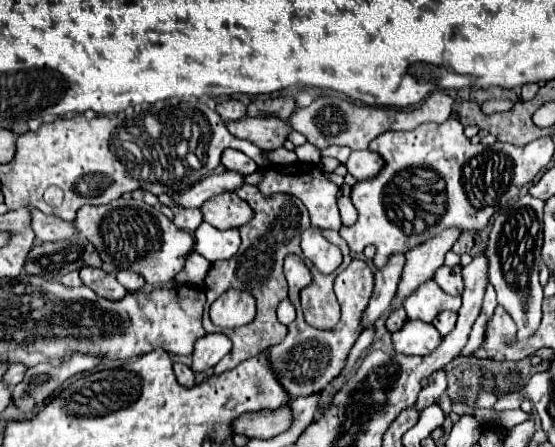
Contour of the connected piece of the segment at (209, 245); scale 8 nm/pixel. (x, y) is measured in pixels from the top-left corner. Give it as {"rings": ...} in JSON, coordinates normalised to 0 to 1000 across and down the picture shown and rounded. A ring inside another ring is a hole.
{"rings":[[[366,497],[355,515],[351,515],[351,564],[362,568],[369,582],[377,586],[391,586],[391,582],[413,582],[416,573],[423,573],[423,564],[431,559],[434,532],[431,532],[431,515],[416,510],[416,515],[391,515],[380,501]]]}

